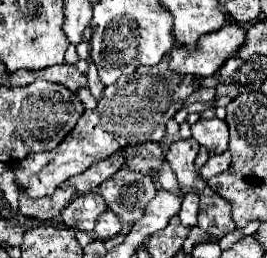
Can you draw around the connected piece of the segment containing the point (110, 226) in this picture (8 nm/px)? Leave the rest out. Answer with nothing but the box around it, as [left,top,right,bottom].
[94,209,122,241]

